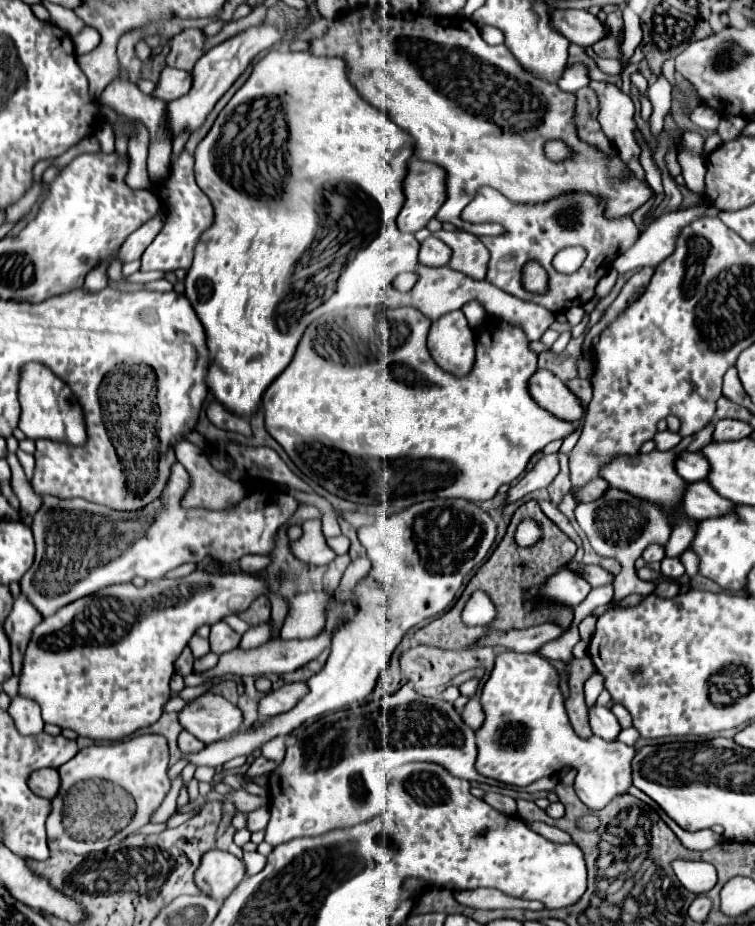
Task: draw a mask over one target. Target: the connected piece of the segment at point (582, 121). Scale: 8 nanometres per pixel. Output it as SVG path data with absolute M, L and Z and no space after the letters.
M581 88L577 92L577 132L579 138L585 142L591 142L599 150L607 154L615 154L615 146L611 140L603 134L599 122L597 122L597 112L599 112L599 102L595 98L595 92L591 88Z

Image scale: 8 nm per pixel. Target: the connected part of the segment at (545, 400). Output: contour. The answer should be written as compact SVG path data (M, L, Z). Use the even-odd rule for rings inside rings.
M537 370L529 382L529 390L533 390L533 398L537 398L545 410L576 425L575 432L563 441L559 450L561 453L570 453L580 437L587 406L549 370Z

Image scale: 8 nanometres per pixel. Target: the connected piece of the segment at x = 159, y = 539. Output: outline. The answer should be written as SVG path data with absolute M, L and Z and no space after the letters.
M177 462L171 470L165 494L161 494L157 502L135 512L115 512L83 498L63 500L39 494L43 504L31 514L37 556L31 570L21 580L21 594L45 618L55 614L61 606L107 586L127 584L137 576L151 582L161 580L169 570L187 562L197 564L207 554L221 562L231 562L248 554L271 554L278 529L287 523L299 506L289 494L259 490L257 494L247 494L243 502L229 510L183 510L179 500L187 488L189 474Z

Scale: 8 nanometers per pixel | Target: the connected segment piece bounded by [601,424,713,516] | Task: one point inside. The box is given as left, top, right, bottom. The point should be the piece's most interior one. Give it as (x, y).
(652, 477)

